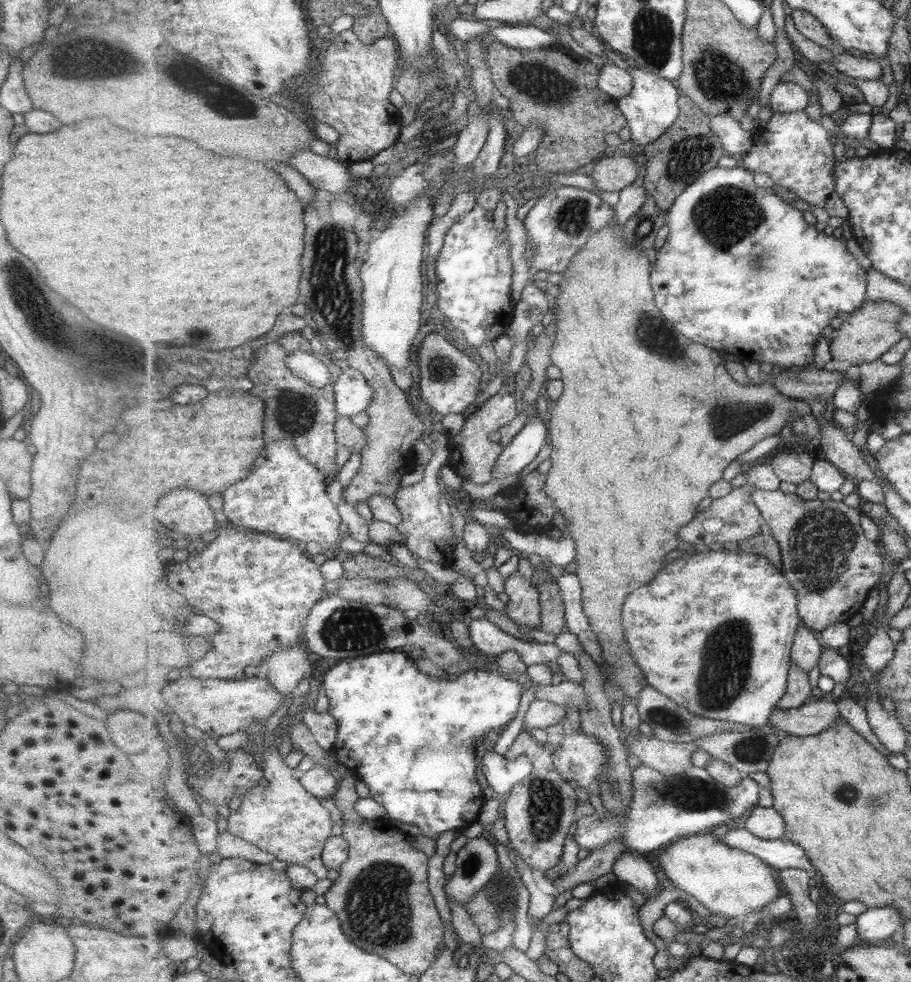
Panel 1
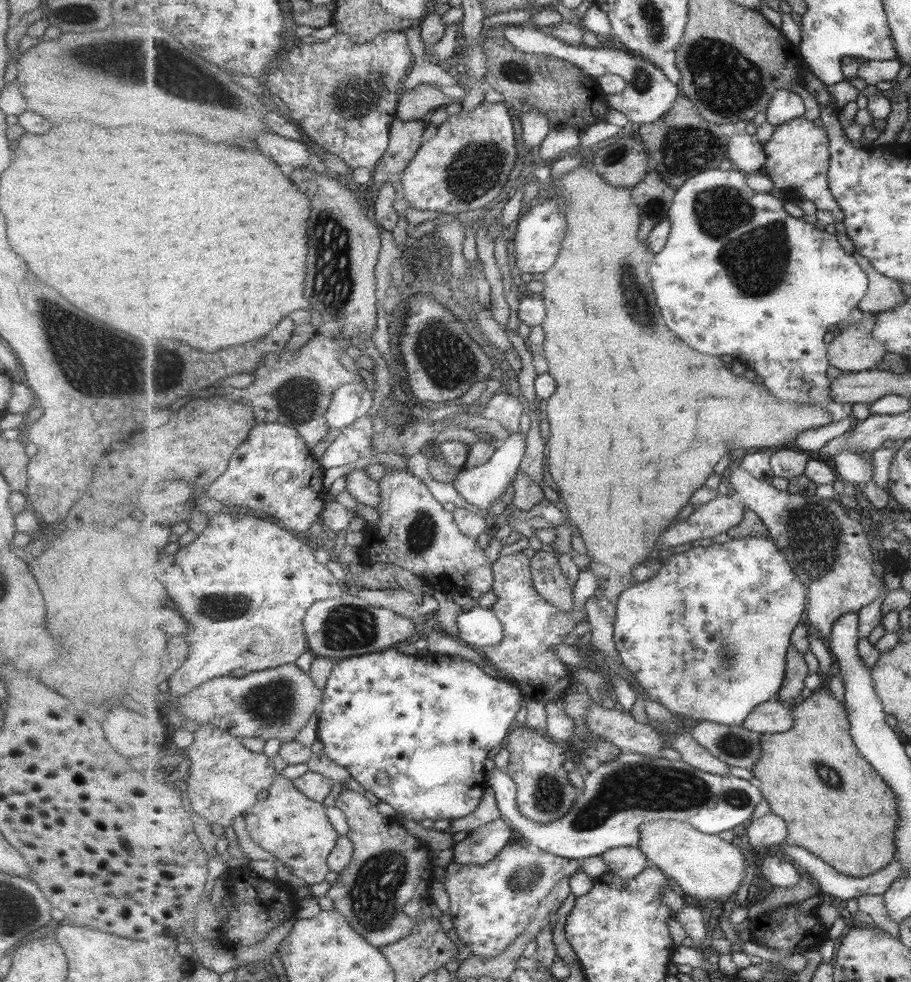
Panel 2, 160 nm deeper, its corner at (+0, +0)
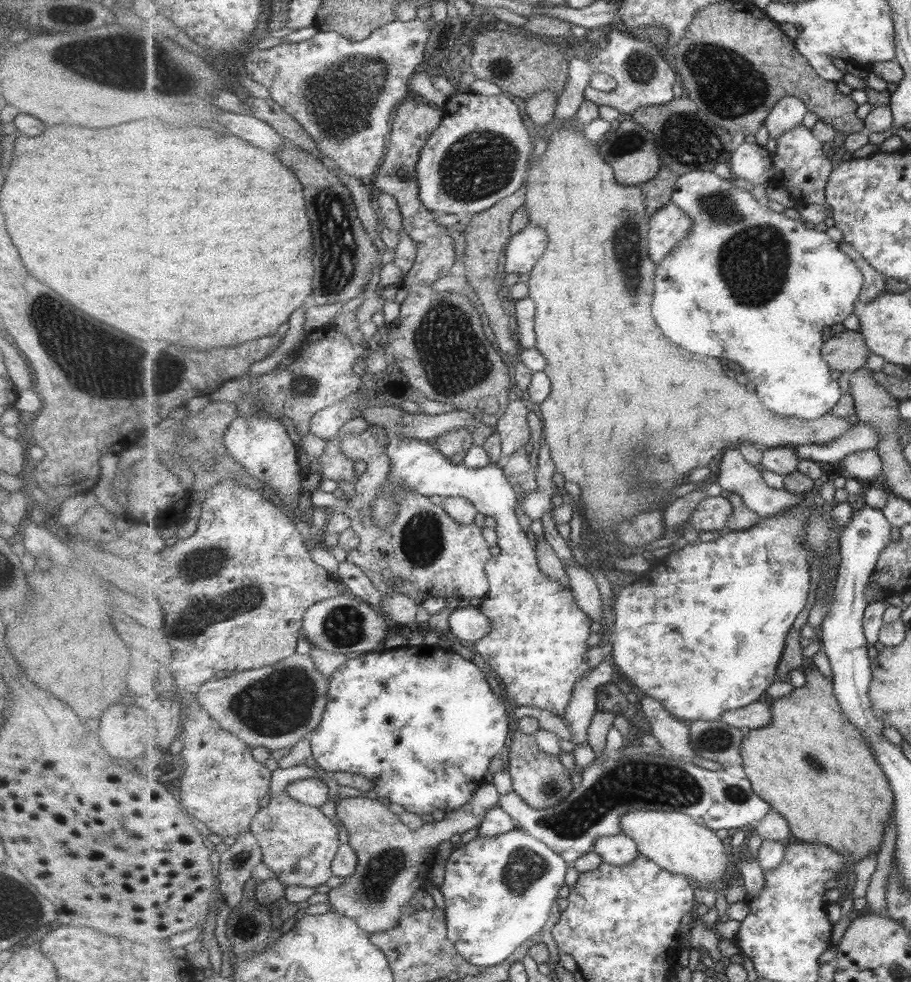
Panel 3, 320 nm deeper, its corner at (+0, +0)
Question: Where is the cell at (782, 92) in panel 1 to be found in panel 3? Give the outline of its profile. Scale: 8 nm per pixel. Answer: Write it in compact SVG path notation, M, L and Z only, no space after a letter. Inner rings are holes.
M787 95L782 98L766 120L765 126L769 136L777 140L793 128L800 126L805 114L809 112L806 105L803 100L794 96Z

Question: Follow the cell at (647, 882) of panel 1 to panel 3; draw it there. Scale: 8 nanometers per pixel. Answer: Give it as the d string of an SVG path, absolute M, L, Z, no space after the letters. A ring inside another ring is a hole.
M623 832L615 836L601 837L595 843L594 851L601 855L605 863L617 866L633 862L640 855L635 839Z

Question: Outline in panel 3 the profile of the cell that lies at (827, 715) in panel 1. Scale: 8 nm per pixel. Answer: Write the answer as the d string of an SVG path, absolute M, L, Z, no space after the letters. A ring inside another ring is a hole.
M765 698L741 708L741 710L729 710L721 716L720 720L746 731L763 728L771 724L771 720L773 720L771 719L770 702Z

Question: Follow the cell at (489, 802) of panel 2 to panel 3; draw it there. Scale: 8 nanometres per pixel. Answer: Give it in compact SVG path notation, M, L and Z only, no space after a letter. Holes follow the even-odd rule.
M485 782L473 793L472 799L466 805L452 810L453 812L447 811L446 817L440 822L433 821L424 824L414 832L407 824L399 820L395 812L391 812L387 805L382 804L379 798L347 797L337 801L335 807L338 819L348 832L349 843L358 854L360 862L357 870L349 878L345 878L341 885L328 892L329 902L334 905L337 913L356 920L357 924L369 934L395 928L404 915L403 908L414 901L415 892L419 889L423 890L423 882L429 878L432 868L424 864L433 858L431 852L435 852L435 848L441 842L447 842L455 835L461 836L472 828L480 827L485 821L487 812L500 801L501 797L499 797L497 788L492 783Z

